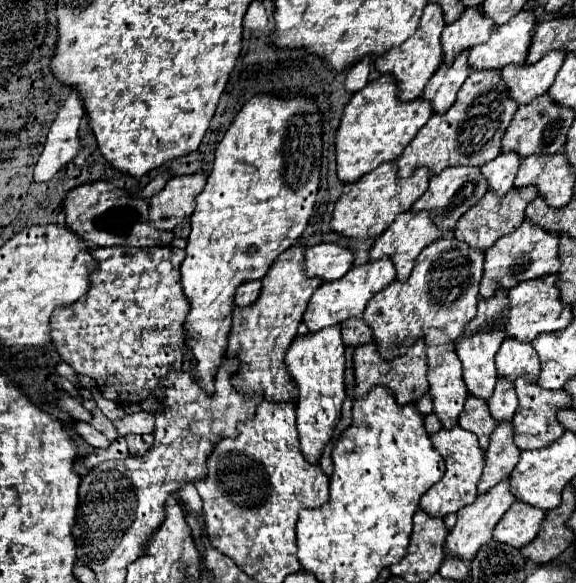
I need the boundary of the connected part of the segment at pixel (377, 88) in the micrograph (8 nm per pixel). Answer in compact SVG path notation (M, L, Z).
M381 75L379 79L367 83L361 91L353 93L337 131L335 153L339 179L353 183L377 165L395 161L431 115L431 103L423 97L417 97L415 101L401 101L397 81L391 75Z

